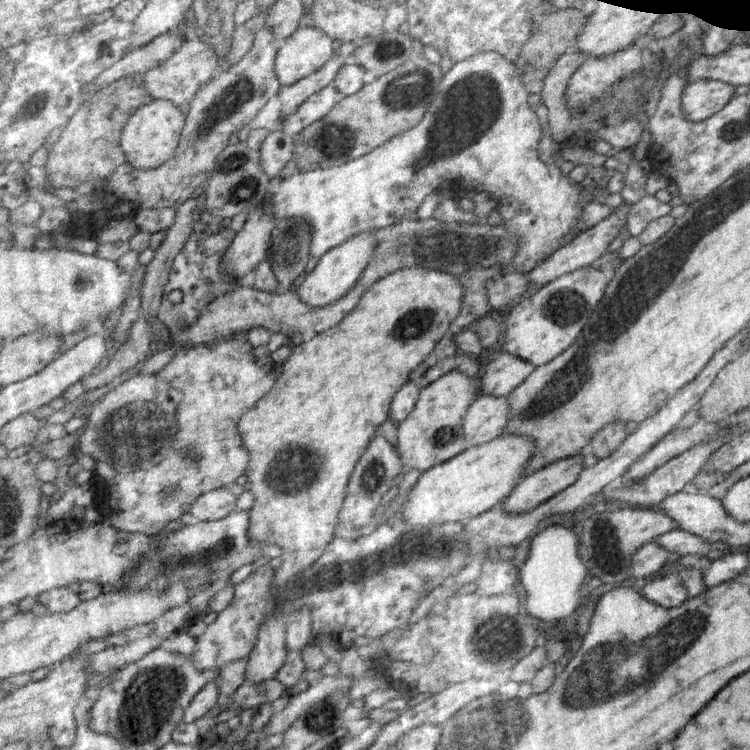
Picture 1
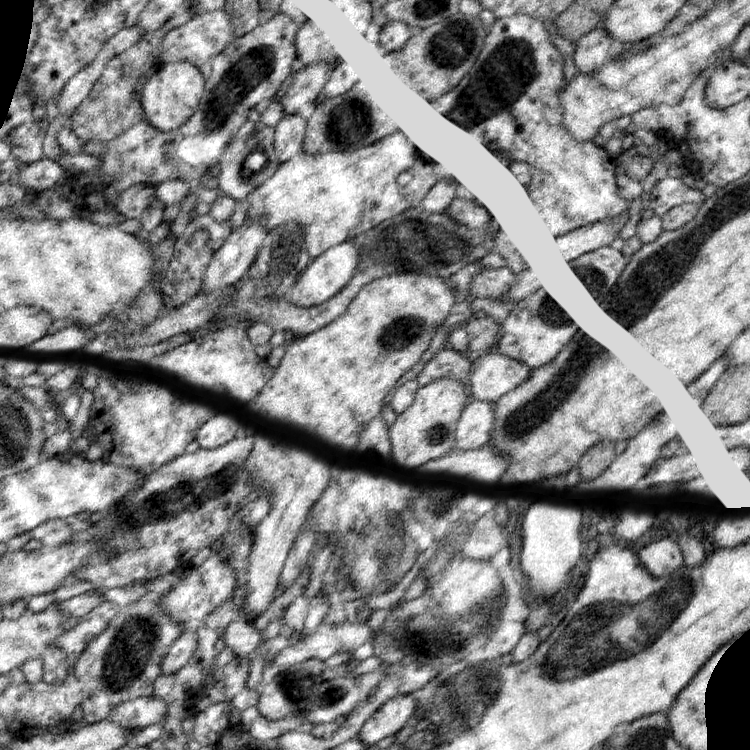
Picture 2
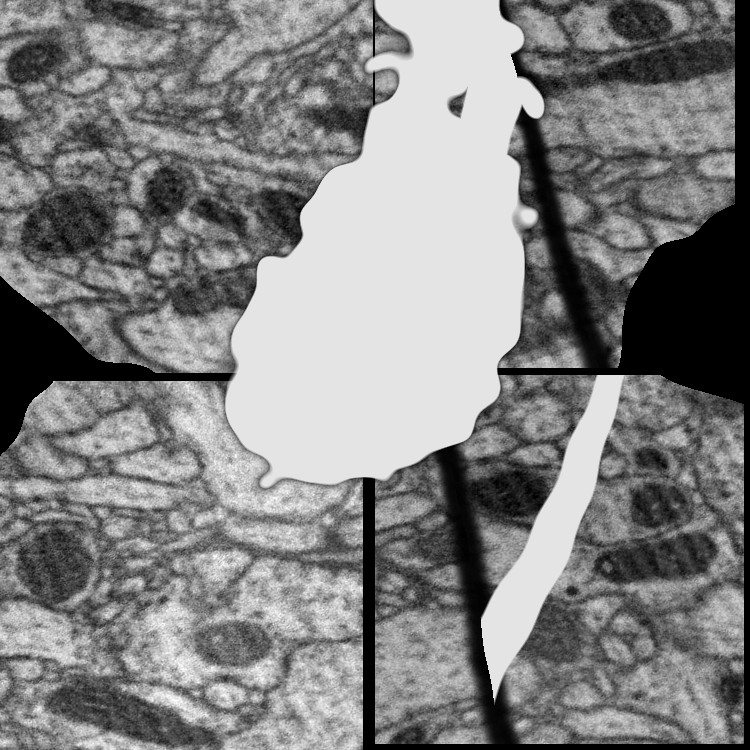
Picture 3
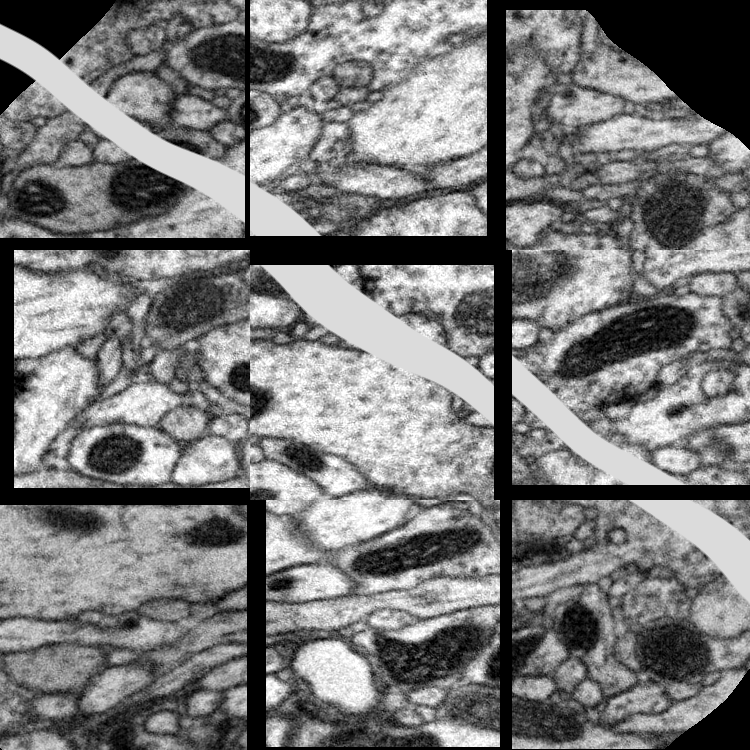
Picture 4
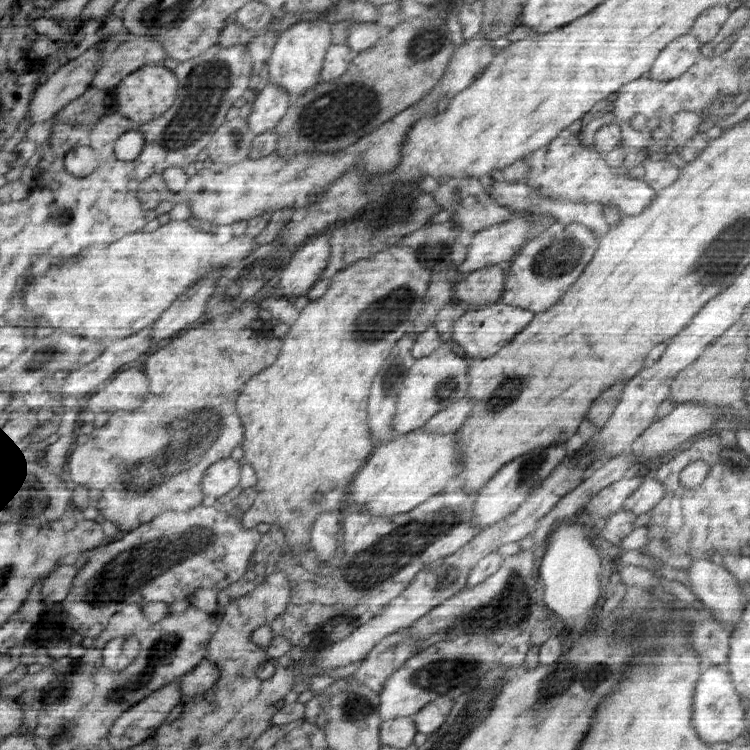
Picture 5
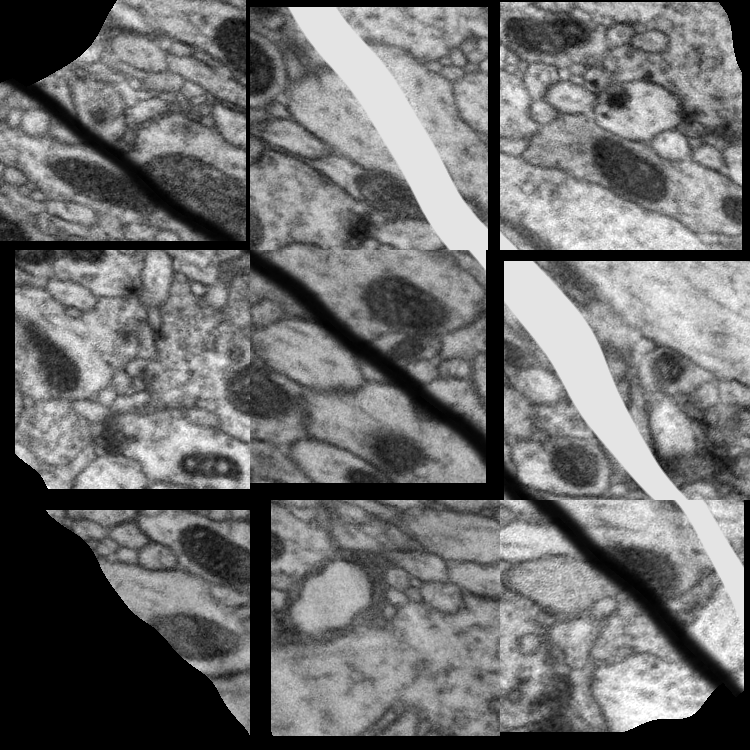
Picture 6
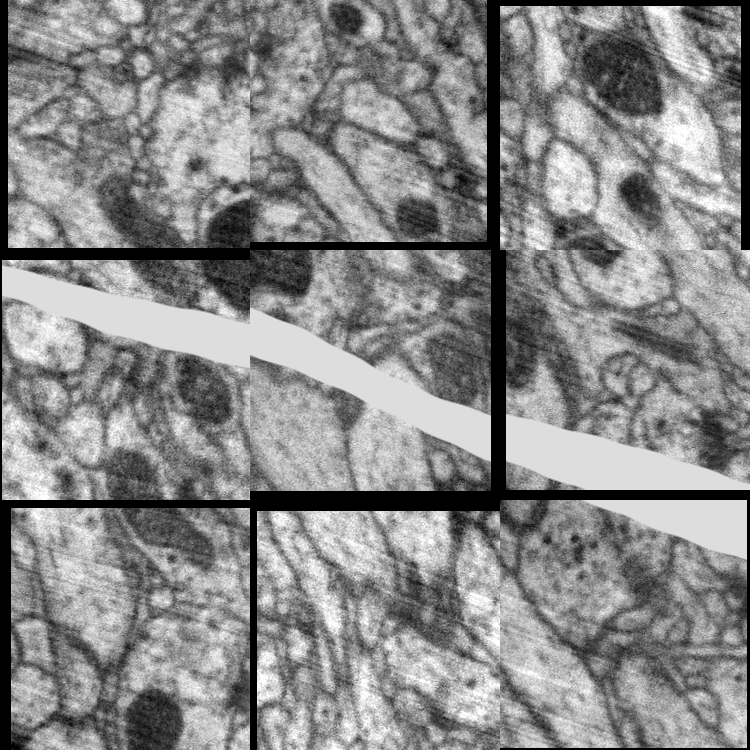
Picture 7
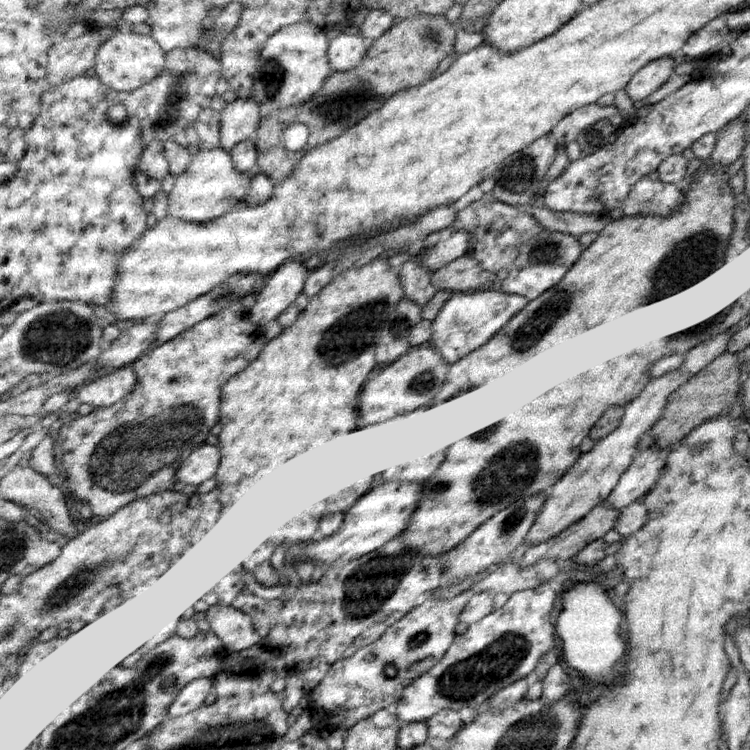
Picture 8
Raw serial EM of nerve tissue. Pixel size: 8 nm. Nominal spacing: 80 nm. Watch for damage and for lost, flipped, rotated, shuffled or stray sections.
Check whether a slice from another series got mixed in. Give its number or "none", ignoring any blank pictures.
7

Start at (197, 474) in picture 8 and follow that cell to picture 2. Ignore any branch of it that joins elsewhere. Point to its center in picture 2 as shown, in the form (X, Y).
(224, 428)

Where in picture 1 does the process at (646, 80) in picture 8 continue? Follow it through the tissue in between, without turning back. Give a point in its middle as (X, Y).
(700, 100)

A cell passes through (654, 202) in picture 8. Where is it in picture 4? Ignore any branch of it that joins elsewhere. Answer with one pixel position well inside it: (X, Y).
(46, 396)

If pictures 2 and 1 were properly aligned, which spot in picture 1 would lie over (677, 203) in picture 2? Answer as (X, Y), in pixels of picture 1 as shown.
(654, 218)

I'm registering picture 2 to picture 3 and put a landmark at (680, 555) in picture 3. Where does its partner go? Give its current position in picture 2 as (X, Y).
(506, 73)

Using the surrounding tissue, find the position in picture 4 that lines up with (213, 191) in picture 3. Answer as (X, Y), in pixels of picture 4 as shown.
(537, 621)

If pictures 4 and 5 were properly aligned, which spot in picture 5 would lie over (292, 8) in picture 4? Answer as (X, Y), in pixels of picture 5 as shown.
(130, 104)

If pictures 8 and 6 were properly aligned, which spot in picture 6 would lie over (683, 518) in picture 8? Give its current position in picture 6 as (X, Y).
(463, 635)

